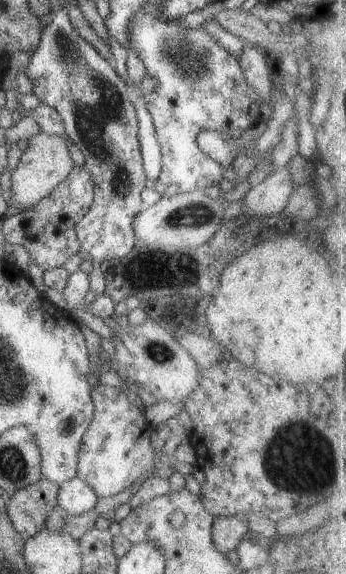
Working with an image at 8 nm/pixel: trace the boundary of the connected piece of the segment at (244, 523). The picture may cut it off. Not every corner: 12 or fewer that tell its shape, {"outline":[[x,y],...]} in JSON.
{"outline":[[251,515],[215,517],[212,542],[225,557],[250,531]]}

